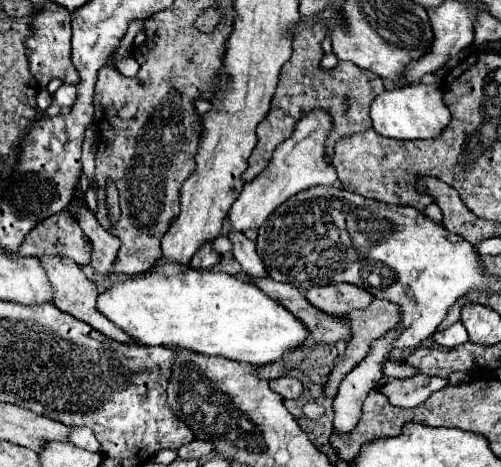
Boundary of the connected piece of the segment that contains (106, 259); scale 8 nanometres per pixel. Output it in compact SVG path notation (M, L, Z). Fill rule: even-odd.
M85 200L77 202L75 208L75 220L79 222L81 230L85 232L85 236L89 238L89 242L93 244L93 258L91 258L91 266L101 272L101 274L109 274L115 258L117 258L117 250L121 246L121 240L117 236L111 236L109 232L105 232L99 222L95 220L95 214L87 208Z

